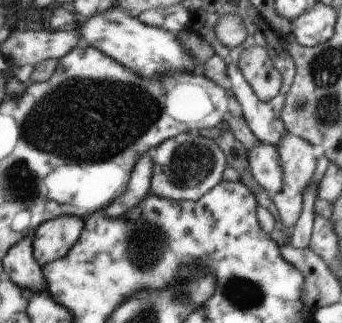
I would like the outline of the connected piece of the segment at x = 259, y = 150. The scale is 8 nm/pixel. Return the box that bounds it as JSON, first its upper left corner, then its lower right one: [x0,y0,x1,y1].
[246,141,282,195]

